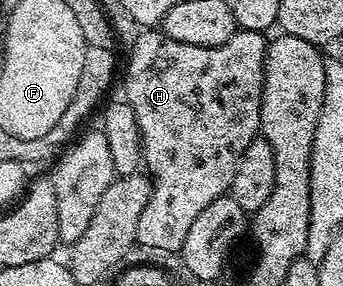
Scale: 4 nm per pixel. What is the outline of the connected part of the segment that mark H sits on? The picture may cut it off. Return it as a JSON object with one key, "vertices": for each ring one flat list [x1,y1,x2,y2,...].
{"vertices":[[145,28,138,33,137,39,128,51,128,54,130,53,129,63,126,66,124,63,123,66,123,74,125,70,125,94,123,94,123,98,135,112,135,120,141,133,142,155,157,154,157,159,153,162,153,170,151,169,153,191,147,200,147,206,143,208,143,216,139,216,136,245,147,248,163,248,174,252,180,251,183,240,187,240,187,231,191,229,195,216,199,216,199,212,203,212,203,208,207,208,207,204,211,204,211,200,224,198,229,194,229,185,235,176,239,156,243,156,247,144,251,144,253,139,258,137,261,129,261,84,265,75,266,45,266,35,259,30,237,29,227,41,218,46,200,46,199,44,185,44,183,40,171,40,171,36,167,36,157,28]]}

